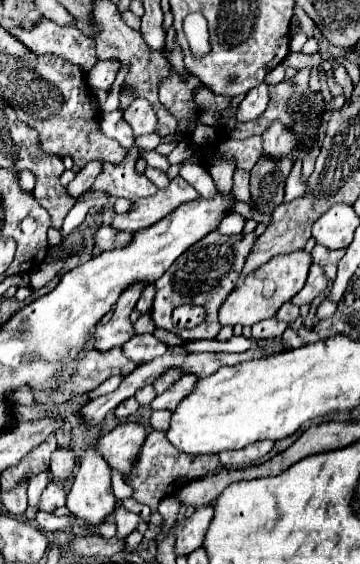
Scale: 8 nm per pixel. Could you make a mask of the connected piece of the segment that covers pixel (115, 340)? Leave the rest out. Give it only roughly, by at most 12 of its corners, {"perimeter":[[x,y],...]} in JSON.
{"perimeter":[[142,283],[124,291],[108,323],[98,323],[94,349],[108,351],[130,341],[130,313]]}

